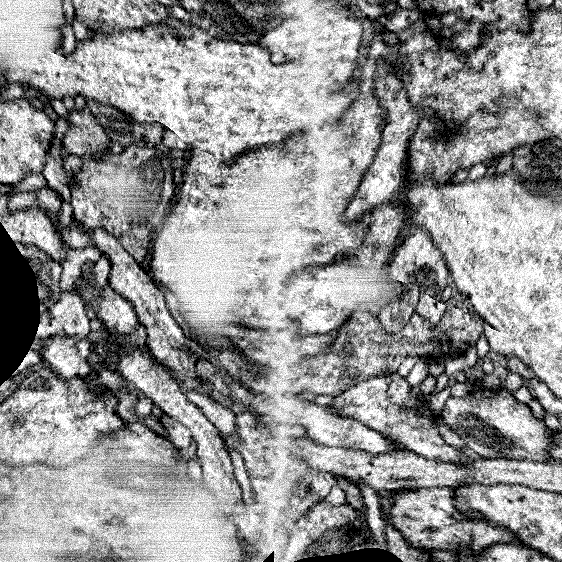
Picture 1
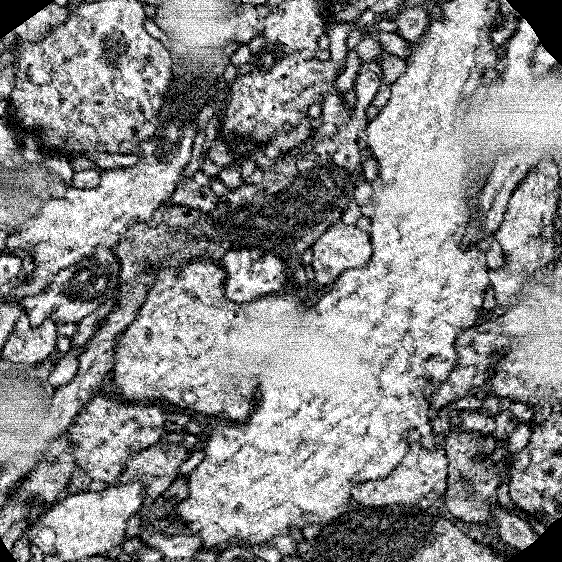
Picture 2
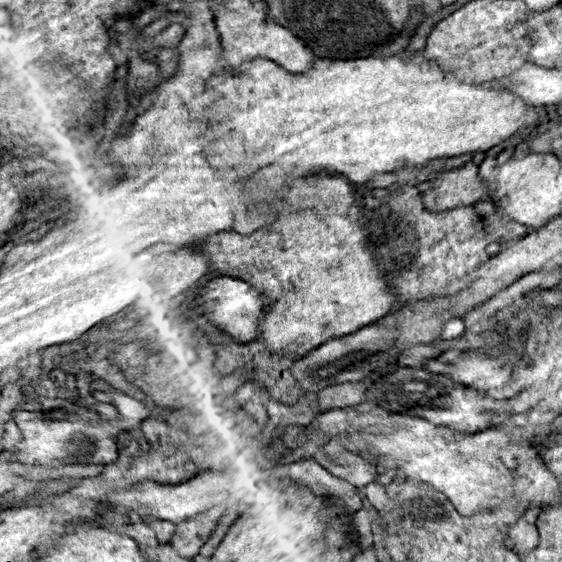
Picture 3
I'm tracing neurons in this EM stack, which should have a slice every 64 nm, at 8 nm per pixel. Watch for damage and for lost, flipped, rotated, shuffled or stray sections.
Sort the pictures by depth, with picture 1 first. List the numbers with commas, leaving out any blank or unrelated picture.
1, 3, 2

